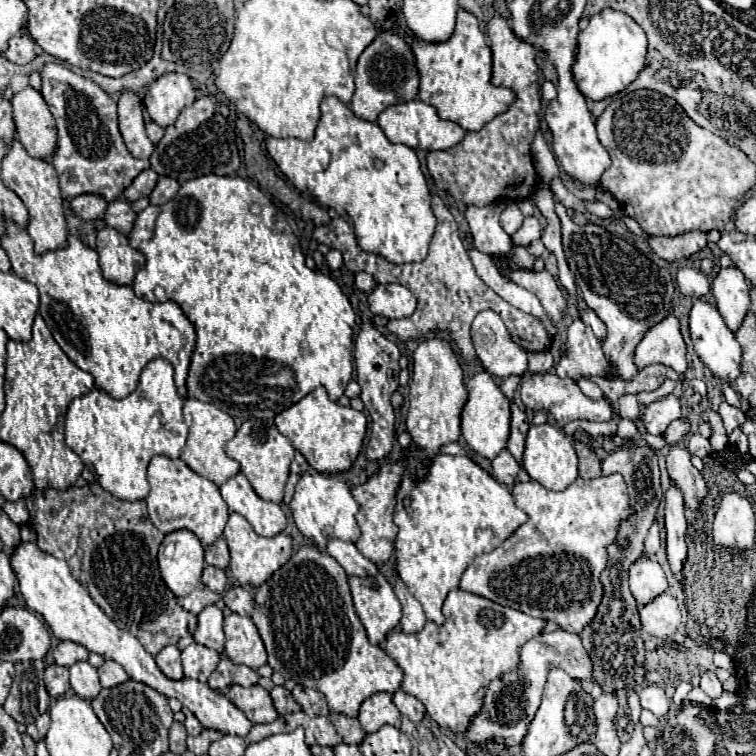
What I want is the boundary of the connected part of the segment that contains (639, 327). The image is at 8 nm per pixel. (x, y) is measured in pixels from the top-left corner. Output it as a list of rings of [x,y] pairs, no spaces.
[[[556,198],[556,214],[562,222],[562,244],[576,278],[576,286],[582,290],[584,302],[606,324],[608,336],[604,340],[604,354],[612,366],[616,366],[622,380],[634,378],[634,348],[642,336],[666,318],[672,310],[674,284],[666,268],[656,266],[642,252],[638,252],[626,240],[610,234],[602,226],[574,224],[566,208]]]

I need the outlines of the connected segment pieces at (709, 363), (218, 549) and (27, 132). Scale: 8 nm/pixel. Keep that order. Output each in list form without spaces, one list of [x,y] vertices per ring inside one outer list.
[[[694,300],[692,312],[690,312],[690,336],[692,336],[692,344],[696,354],[700,356],[702,364],[706,368],[710,368],[710,372],[722,380],[722,382],[734,382],[740,376],[740,362],[742,362],[742,350],[740,344],[736,342],[734,334],[728,330],[728,326],[724,324],[720,312],[716,310],[716,306],[708,304],[706,300]]]
[[[220,538],[216,540],[214,546],[206,548],[206,564],[208,566],[216,566],[216,568],[222,568],[226,570],[228,564],[230,564],[230,554],[228,554],[228,546],[226,546],[226,540]]]
[[[28,86],[22,92],[14,94],[12,108],[14,108],[18,140],[22,142],[26,152],[42,160],[52,158],[58,134],[54,118],[42,94],[36,92],[32,86]]]

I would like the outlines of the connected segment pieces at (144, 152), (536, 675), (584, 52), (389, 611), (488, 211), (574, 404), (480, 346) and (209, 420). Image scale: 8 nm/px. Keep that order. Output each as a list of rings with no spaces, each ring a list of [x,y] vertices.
[[[124,92],[118,100],[118,124],[120,134],[128,152],[134,158],[148,158],[154,150],[154,144],[148,140],[142,120],[142,102],[136,94]]]
[[[556,630],[556,632],[544,632],[528,640],[520,652],[522,664],[518,670],[504,674],[502,678],[494,680],[484,696],[484,706],[482,712],[472,720],[466,738],[470,742],[486,742],[486,740],[498,740],[506,746],[518,746],[526,734],[526,728],[530,720],[534,718],[540,698],[542,698],[542,688],[546,682],[546,674],[552,668],[562,668],[566,670],[572,678],[588,680],[592,678],[592,664],[590,656],[584,650],[580,636],[566,632],[566,630]]]
[[[602,10],[594,14],[578,36],[578,54],[572,66],[572,76],[580,94],[586,100],[604,100],[622,92],[644,68],[646,44],[646,34],[628,14],[616,10]]]
[[[382,574],[368,578],[350,576],[348,584],[368,640],[380,646],[402,618],[402,608],[392,586]]]
[[[498,200],[488,206],[466,206],[466,220],[470,226],[470,232],[474,236],[474,246],[480,252],[486,252],[490,256],[500,256],[502,252],[510,252],[514,248],[510,236],[500,226],[500,212],[510,204],[512,200]]]
[[[554,372],[526,376],[524,382],[522,382],[522,388],[520,388],[520,394],[522,394],[522,402],[524,402],[526,408],[550,412],[558,426],[566,426],[566,422],[572,422],[572,420],[604,422],[604,420],[612,420],[612,416],[614,416],[614,410],[612,410],[612,406],[608,404],[606,398],[592,400],[592,398],[584,396],[574,380],[558,378]]]
[[[494,310],[480,312],[472,322],[472,342],[482,366],[498,376],[522,376],[528,370],[528,352],[512,342],[502,318]]]
[[[186,398],[184,402],[184,422],[188,424],[188,442],[182,452],[182,462],[190,466],[196,474],[212,480],[216,486],[222,486],[226,480],[240,472],[240,464],[226,456],[224,446],[236,434],[236,424],[230,414],[218,410],[214,404],[206,404],[194,398]]]

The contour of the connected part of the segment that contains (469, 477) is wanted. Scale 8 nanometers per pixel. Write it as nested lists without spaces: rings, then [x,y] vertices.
[[[438,454],[424,478],[416,480],[410,474],[404,478],[398,496],[410,498],[410,506],[398,502],[394,514],[400,528],[396,538],[398,576],[420,600],[426,618],[442,624],[442,604],[448,592],[458,588],[462,572],[476,556],[498,548],[528,516],[514,504],[508,486],[494,480],[466,456]]]

